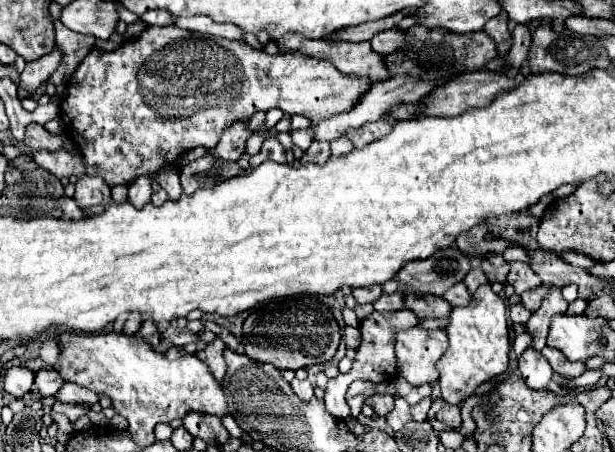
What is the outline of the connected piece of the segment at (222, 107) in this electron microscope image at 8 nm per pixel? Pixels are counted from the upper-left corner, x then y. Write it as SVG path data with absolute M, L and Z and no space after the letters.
M174 25L168 27L146 27L138 37L128 39L124 45L120 45L114 51L102 51L102 49L92 49L82 63L78 65L78 69L74 71L68 87L66 87L66 99L60 103L60 119L64 129L68 131L68 135L74 139L76 147L80 149L80 155L84 159L86 165L86 175L96 175L102 177L110 187L114 185L128 185L132 183L136 177L140 175L152 175L172 163L176 163L178 155L186 153L188 149L194 147L214 147L216 141L220 139L220 133L224 133L224 129L228 129L232 123L236 121L248 121L254 113L262 111L266 113L272 107L282 109L288 115L304 115L310 121L318 121L324 119L328 115L336 115L342 111L348 111L370 87L368 79L362 77L354 77L354 75L342 75L332 63L322 61L322 59L314 59L314 57L306 57L302 53L276 53L276 55L268 55L264 51L252 49L250 45L246 45L244 41L230 41L224 37L216 37L216 35L206 35L206 33L194 33L194 31L184 31L178 29Z

